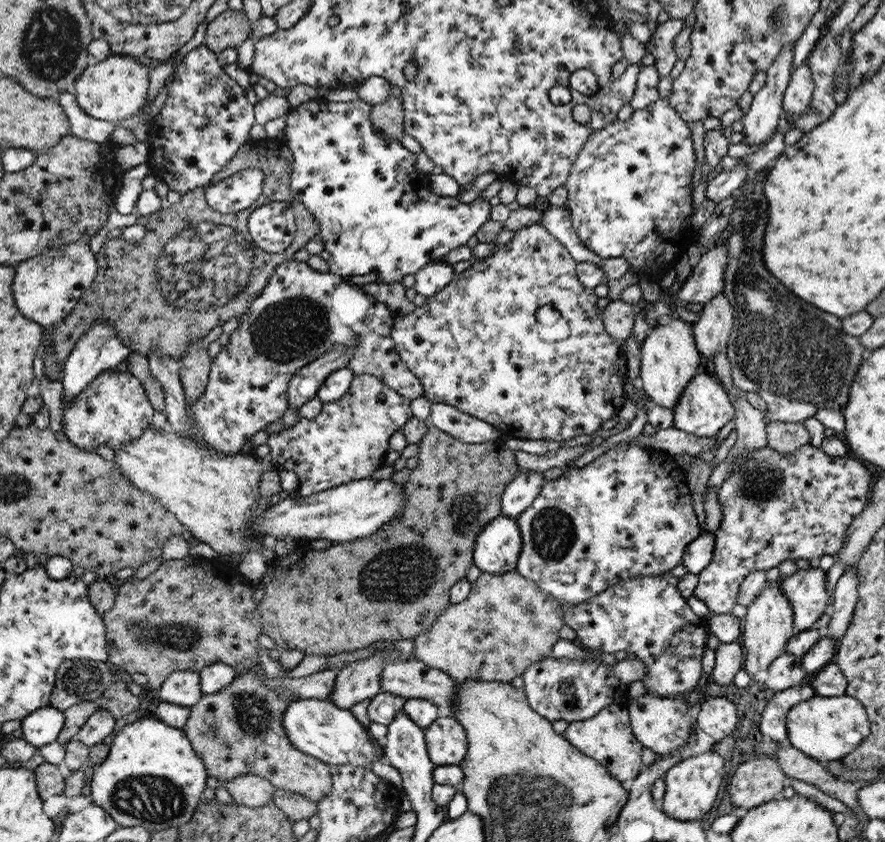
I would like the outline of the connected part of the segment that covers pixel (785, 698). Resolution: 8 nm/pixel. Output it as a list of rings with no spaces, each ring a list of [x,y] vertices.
[[[807,681],[798,686],[775,692],[774,696],[767,702],[767,707],[763,710],[759,729],[765,740],[772,740],[778,743],[786,735],[785,719],[787,712],[800,701],[810,700],[817,694]]]

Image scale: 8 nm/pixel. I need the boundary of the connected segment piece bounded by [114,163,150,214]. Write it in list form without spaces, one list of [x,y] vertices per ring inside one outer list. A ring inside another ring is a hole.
[[[142,163],[122,173],[122,185],[114,196],[116,210],[120,214],[130,214],[134,210],[138,196],[144,190],[142,188],[142,179],[149,172],[146,163]]]

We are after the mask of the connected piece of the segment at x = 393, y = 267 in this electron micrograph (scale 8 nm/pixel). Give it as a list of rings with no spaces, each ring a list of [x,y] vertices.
[[[356,98],[351,102],[326,102],[322,99],[304,102],[299,107],[291,109],[286,116],[286,125],[283,130],[282,139],[285,145],[293,154],[293,174],[291,174],[292,194],[296,200],[311,212],[312,216],[317,219],[319,224],[320,235],[324,240],[325,249],[330,252],[331,257],[328,261],[329,272],[332,274],[339,274],[342,277],[347,275],[362,276],[362,274],[377,274],[378,284],[392,284],[393,282],[400,282],[406,274],[417,273],[427,264],[440,262],[443,256],[446,256],[453,248],[466,245],[466,242],[474,236],[485,222],[488,222],[492,217],[492,206],[486,199],[477,198],[470,203],[462,203],[456,197],[436,196],[428,190],[426,184],[418,184],[418,174],[414,170],[414,160],[416,160],[416,153],[410,151],[399,140],[388,141],[378,134],[372,123],[370,123],[370,110],[373,104],[366,103],[366,100]]]

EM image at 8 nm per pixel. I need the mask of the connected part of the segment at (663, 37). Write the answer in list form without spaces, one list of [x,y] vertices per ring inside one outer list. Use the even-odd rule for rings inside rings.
[[[668,19],[653,31],[650,42],[645,44],[647,54],[652,54],[655,61],[654,68],[660,73],[661,77],[669,76],[677,55],[674,53],[674,39],[682,30],[683,20]]]

